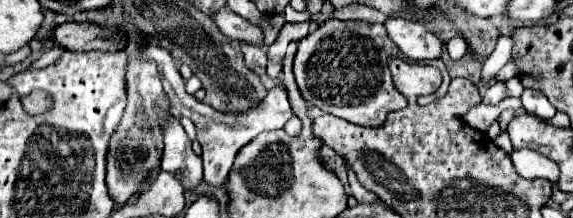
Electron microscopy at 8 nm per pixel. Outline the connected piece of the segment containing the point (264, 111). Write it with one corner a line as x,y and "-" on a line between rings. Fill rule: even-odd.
157,45
153,49
147,49
145,57
157,61
159,69
161,69
161,77
163,77
163,87
165,87
165,93
171,101
171,109
175,113
179,113
181,117
187,117
195,123
195,129
197,129
197,139
203,147
203,167
205,167
205,179
219,187
225,183
227,175
229,175
229,169
233,165
233,159
237,155
237,151
247,145
251,139
255,139
259,133
263,131
273,131
273,129
281,129
293,115
291,111
291,105
289,105
289,99
287,99
287,89
283,85
277,85
273,89
269,89
265,101
261,103
261,109
251,109
249,113
245,115
227,115
227,113
219,113
215,111
213,107
209,105
203,105
201,101
197,101
193,95
189,95
185,91
185,83
183,83
183,77
179,77
179,67
171,55
169,49

